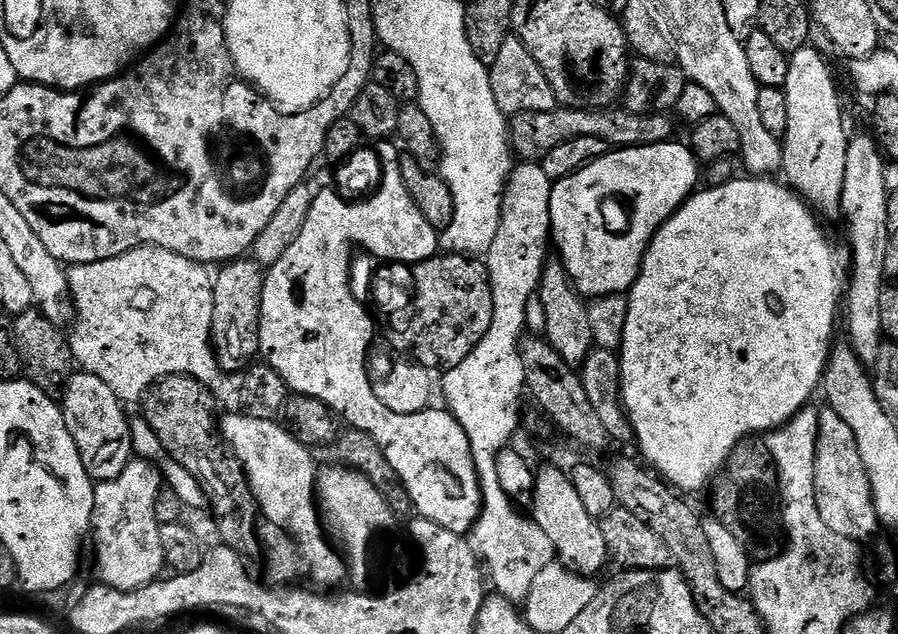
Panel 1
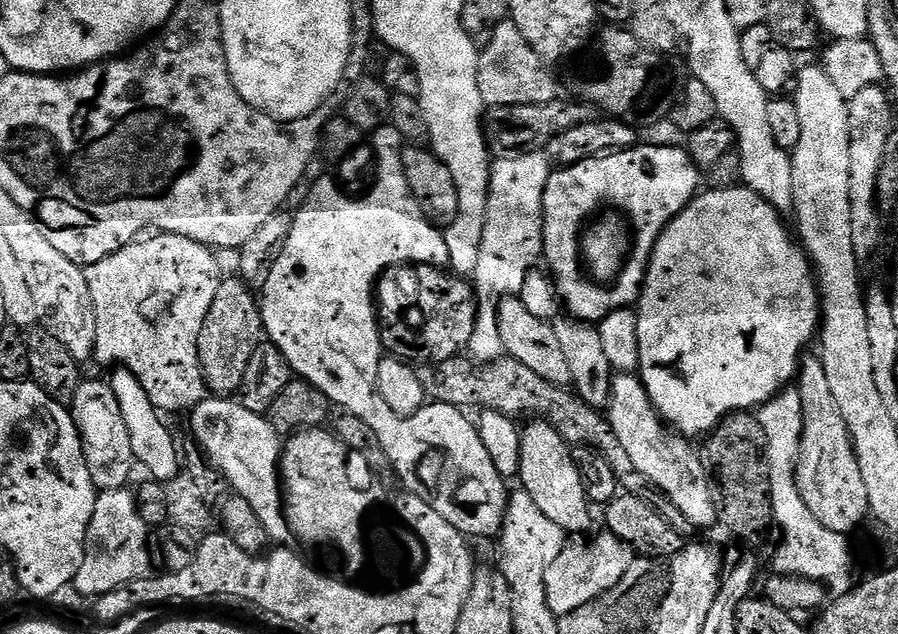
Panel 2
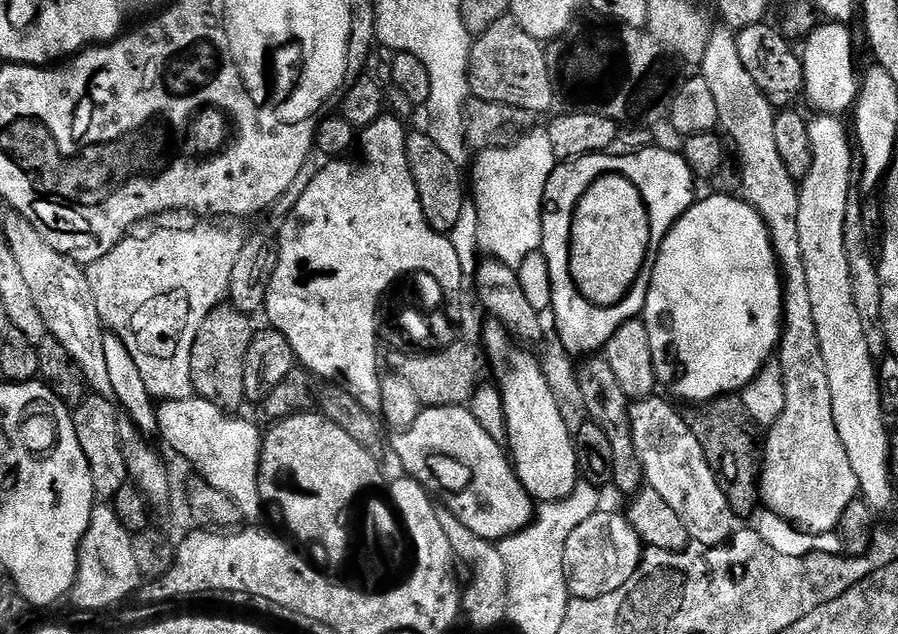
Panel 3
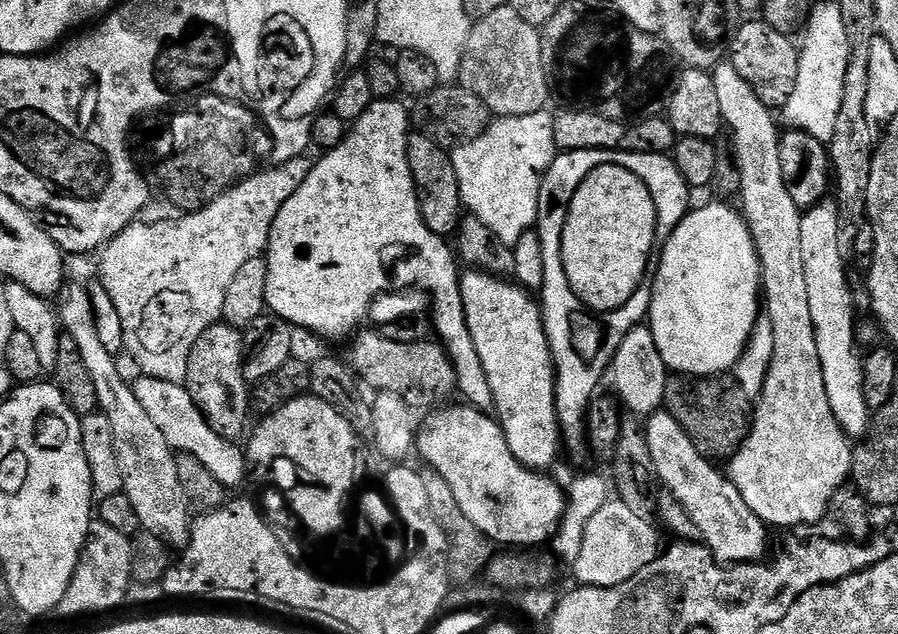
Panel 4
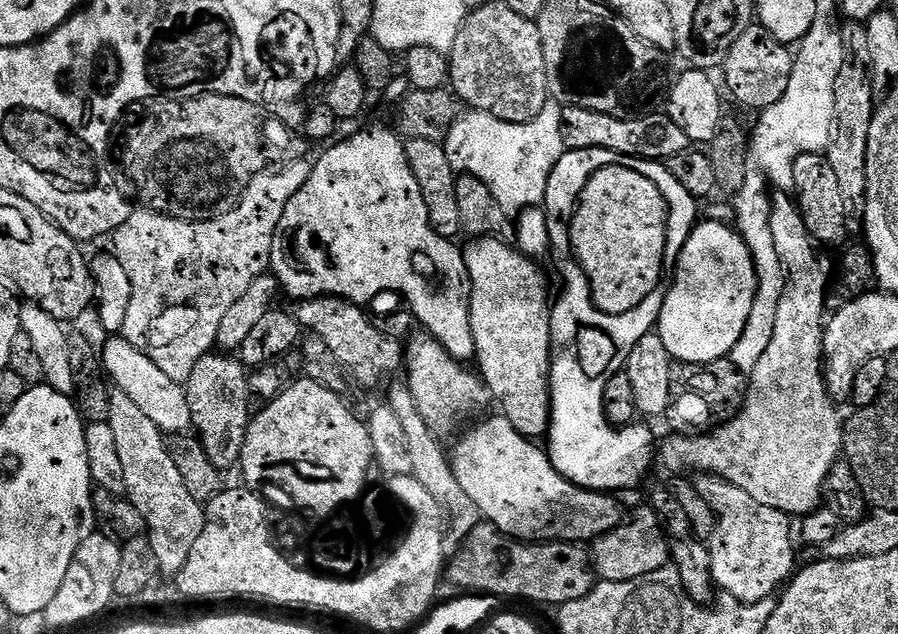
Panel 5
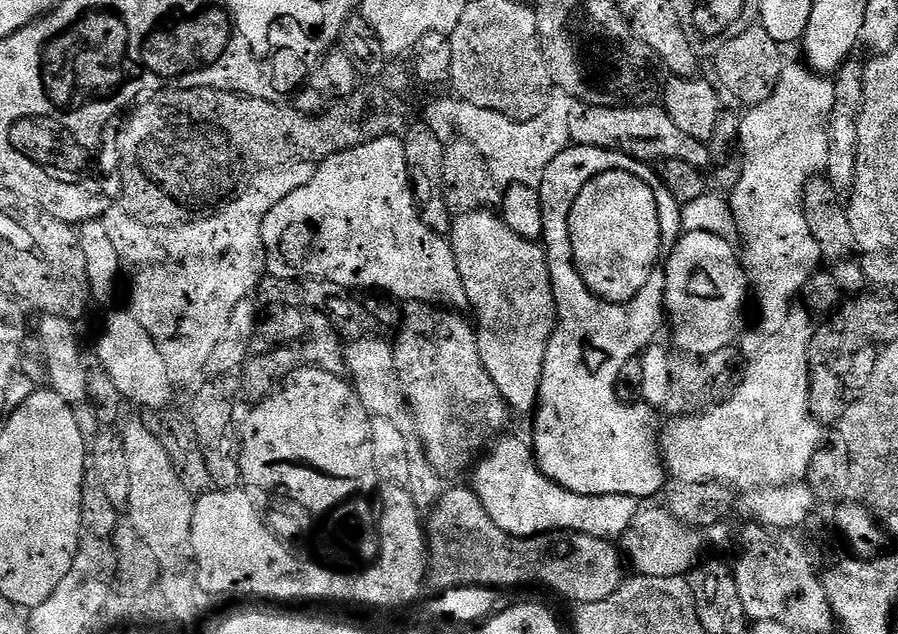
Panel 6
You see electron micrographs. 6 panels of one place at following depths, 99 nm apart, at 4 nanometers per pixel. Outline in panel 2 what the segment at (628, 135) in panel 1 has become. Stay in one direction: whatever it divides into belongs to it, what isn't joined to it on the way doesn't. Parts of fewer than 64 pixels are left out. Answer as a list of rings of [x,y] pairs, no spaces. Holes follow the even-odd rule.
[[[551,100],[545,104],[494,108],[487,113],[484,138],[488,142],[488,151],[495,159],[518,158],[526,154],[544,152],[549,142],[558,138],[558,134],[566,134],[566,130],[574,130],[574,126],[582,126],[596,119],[598,119],[598,109],[594,105],[576,104],[570,100]]]

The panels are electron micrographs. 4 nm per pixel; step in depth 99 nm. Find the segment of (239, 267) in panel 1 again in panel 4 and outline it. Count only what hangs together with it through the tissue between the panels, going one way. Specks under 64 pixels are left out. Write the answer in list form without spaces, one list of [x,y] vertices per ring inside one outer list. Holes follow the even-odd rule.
[[[223,322],[209,326],[202,338],[194,342],[194,350],[190,350],[183,383],[206,422],[221,438],[236,442],[249,431],[250,385],[244,379],[244,332],[241,329]]]

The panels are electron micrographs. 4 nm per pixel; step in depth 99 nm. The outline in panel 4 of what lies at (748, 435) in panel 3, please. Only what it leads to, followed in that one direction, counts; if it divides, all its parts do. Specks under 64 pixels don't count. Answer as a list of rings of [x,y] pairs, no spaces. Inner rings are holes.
[[[672,374],[668,377],[664,408],[683,428],[692,428],[693,444],[707,460],[727,462],[743,446],[752,428],[754,400],[728,374],[703,378]]]

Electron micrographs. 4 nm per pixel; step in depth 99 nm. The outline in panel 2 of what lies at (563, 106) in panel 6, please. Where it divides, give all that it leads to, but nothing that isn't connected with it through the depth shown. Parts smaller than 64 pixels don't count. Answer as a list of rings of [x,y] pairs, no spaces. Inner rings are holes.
[[[544,152],[526,154],[518,158],[493,159],[492,161],[486,226],[482,230],[482,246],[478,250],[478,266],[474,273],[474,287],[478,301],[476,321],[474,322],[474,334],[470,337],[467,346],[467,351],[473,361],[495,362],[504,356],[502,337],[500,331],[498,331],[498,306],[501,300],[519,294],[522,290],[522,282],[526,282],[526,274],[533,272],[537,265],[541,263],[544,255],[542,194],[546,190],[548,177],[552,175],[553,171],[553,165]]]

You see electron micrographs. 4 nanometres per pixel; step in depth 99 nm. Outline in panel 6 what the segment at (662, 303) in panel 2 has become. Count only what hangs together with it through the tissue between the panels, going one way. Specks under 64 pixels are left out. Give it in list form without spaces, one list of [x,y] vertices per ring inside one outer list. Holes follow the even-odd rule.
[[[684,232],[672,251],[666,269],[666,300],[682,315],[688,316],[676,332],[675,347],[681,352],[696,352],[699,356],[729,347],[737,339],[736,327],[748,296],[750,300],[750,284],[748,288],[737,249],[714,234]]]

